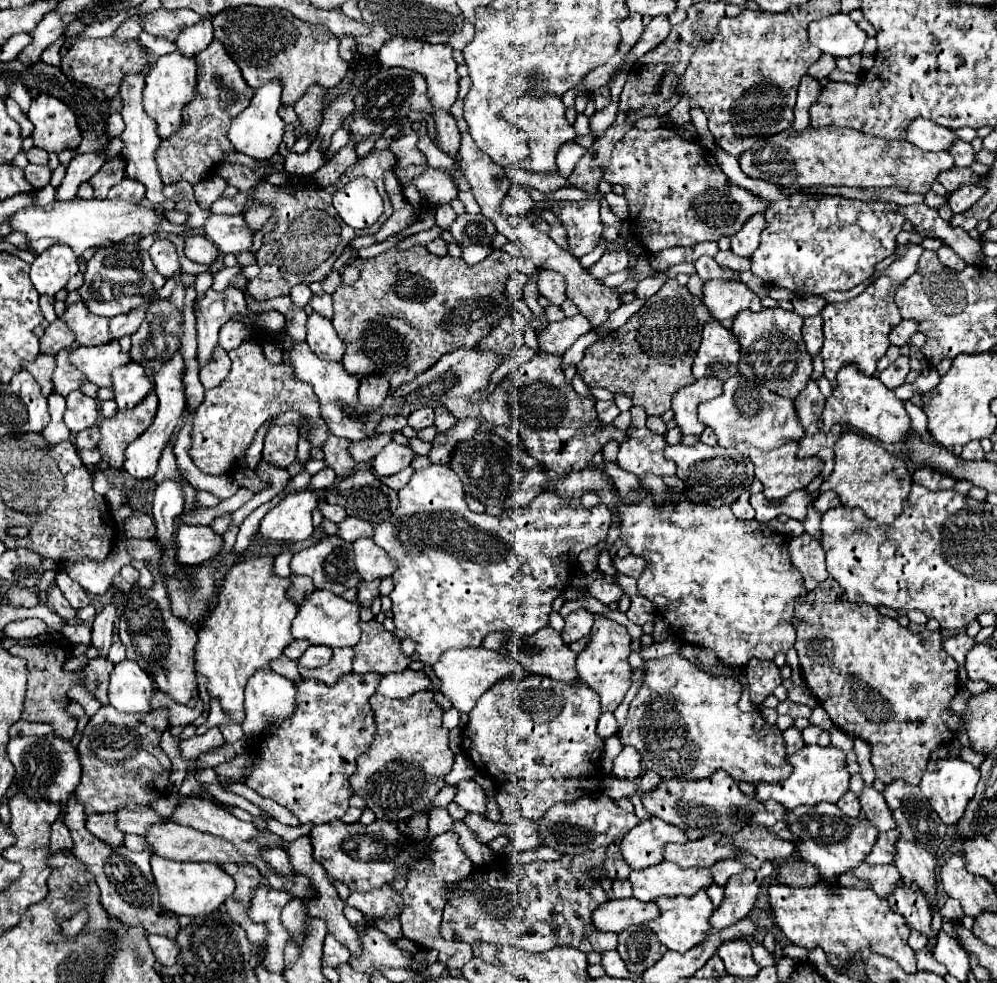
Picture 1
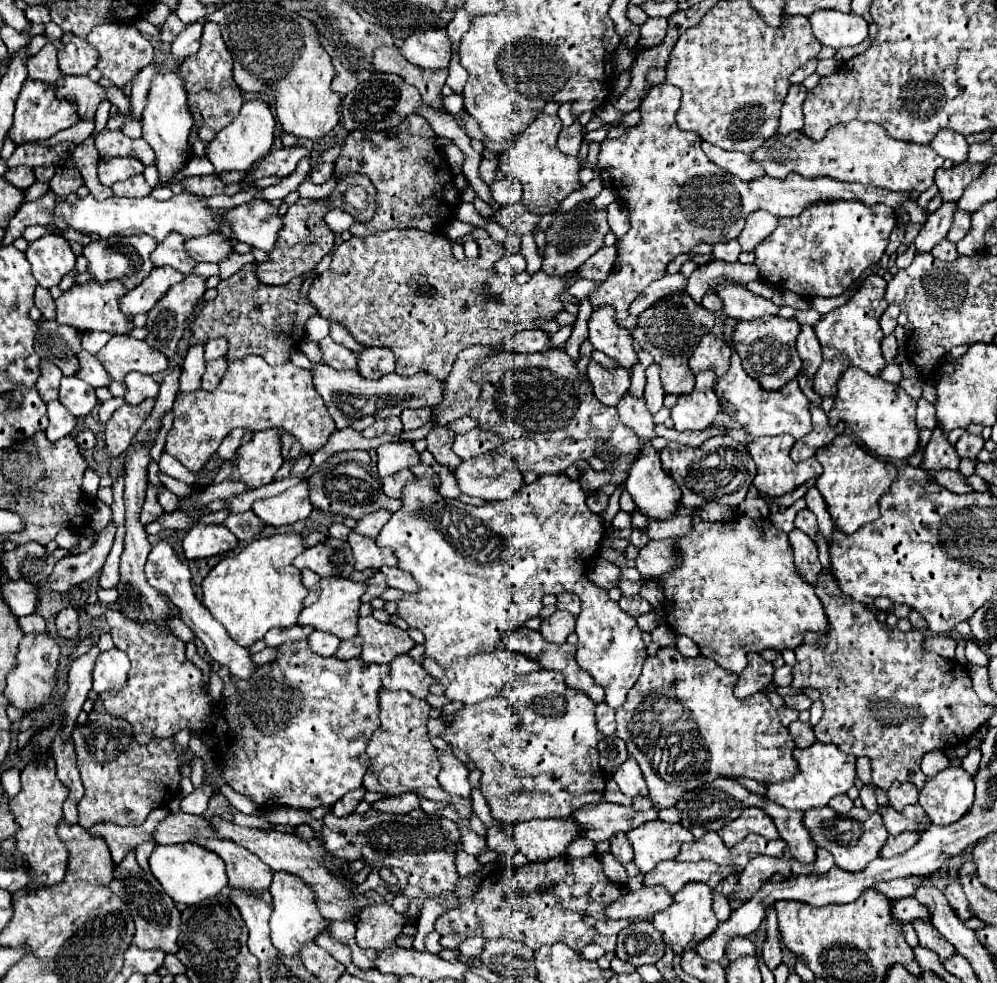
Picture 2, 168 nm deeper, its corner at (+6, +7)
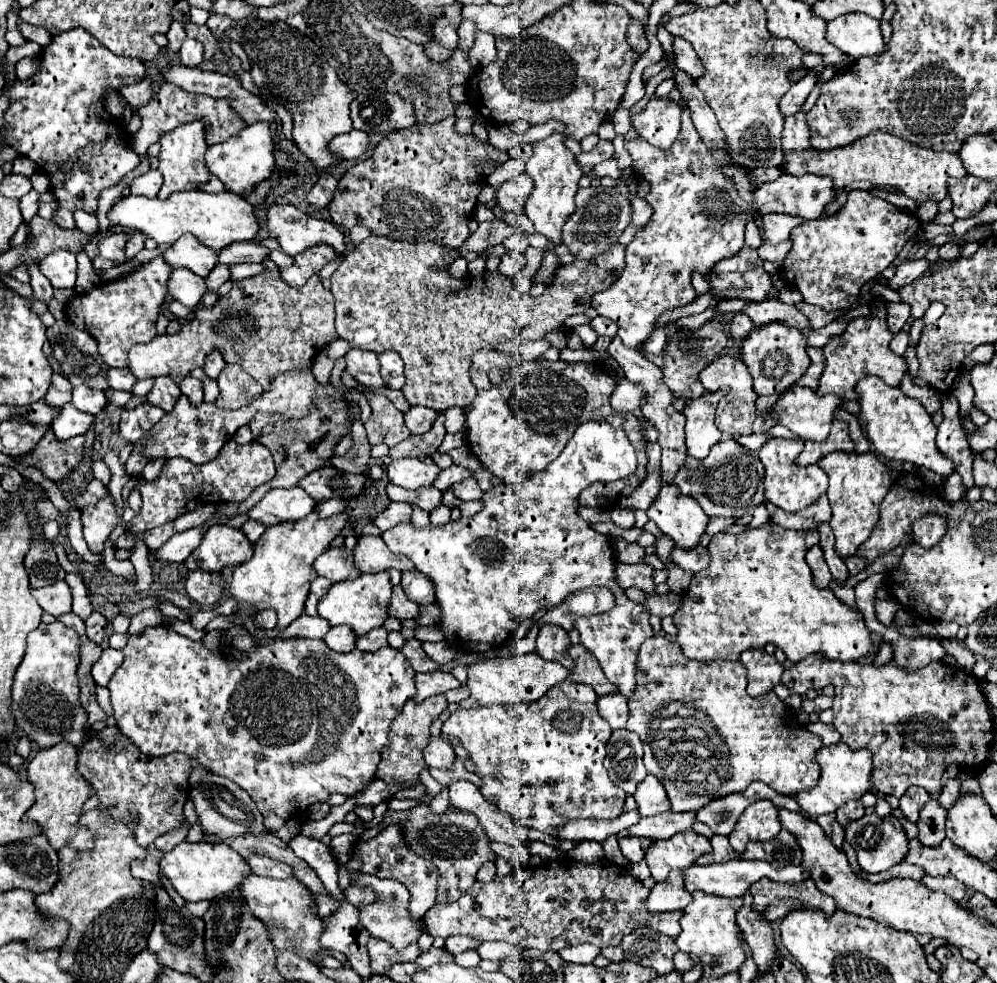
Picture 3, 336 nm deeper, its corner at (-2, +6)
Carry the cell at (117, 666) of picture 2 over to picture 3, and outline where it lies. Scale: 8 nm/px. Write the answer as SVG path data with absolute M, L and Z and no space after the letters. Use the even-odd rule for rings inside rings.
M105 649L103 655L95 661L95 667L93 667L93 679L97 685L107 685L113 677L113 673L119 669L119 665L123 663L123 653L121 651L115 651L115 649Z

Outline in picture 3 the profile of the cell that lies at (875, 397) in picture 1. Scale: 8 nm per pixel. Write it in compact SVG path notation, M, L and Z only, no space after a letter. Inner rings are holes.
M863 377L857 385L859 403L861 403L861 419L865 421L865 431L875 447L875 453L891 459L891 461L909 461L919 467L927 467L943 477L949 477L955 471L955 465L951 459L945 459L945 455L935 445L935 433L937 427L931 421L931 415L923 409L923 405L917 399L911 399L901 393L901 389L889 387L879 377Z

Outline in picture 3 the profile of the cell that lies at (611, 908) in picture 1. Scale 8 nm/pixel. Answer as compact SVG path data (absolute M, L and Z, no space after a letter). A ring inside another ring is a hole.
M671 871L671 875L655 883L647 899L649 911L677 911L685 909L691 903L691 893L683 887L683 871Z

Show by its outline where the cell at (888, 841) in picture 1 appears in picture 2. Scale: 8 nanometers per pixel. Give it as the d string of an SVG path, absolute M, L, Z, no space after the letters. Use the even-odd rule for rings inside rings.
M907 832L907 834L889 834L883 850L879 852L881 858L893 858L893 856L899 856L903 852L907 852L915 842L919 840L919 834L917 832Z

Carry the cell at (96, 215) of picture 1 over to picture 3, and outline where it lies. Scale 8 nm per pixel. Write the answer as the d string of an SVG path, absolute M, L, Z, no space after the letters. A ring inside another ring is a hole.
M177 191L167 201L129 195L121 199L109 213L109 221L121 227L135 227L157 243L175 243L185 233L195 235L207 247L219 251L235 241L253 241L259 233L259 221L253 207L233 193L205 193L205 191Z

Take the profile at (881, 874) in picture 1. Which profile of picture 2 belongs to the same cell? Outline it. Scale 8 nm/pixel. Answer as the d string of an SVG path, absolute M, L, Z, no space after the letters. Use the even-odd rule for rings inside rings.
M909 876L909 878L891 880L891 882L879 882L879 886L873 886L873 888L881 894L887 894L887 898L907 898L907 896L913 896L919 882L921 882L919 876Z

